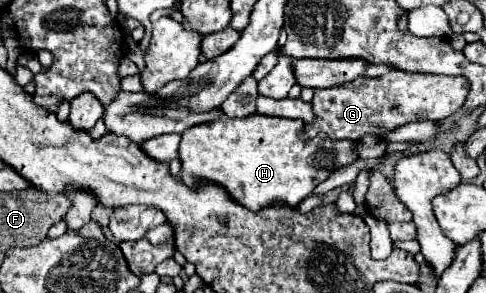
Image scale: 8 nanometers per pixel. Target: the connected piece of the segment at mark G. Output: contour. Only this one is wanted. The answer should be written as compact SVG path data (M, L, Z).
M392 70L378 78L356 78L342 86L314 90L312 108L316 122L308 124L302 138L312 138L318 132L326 132L332 140L360 140L364 134L382 134L416 120L442 120L454 114L468 96L468 80L460 76L440 74L406 74L404 70Z

